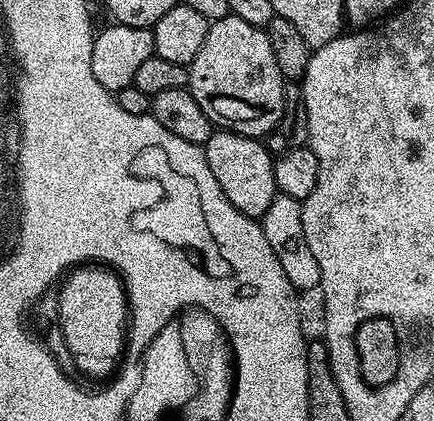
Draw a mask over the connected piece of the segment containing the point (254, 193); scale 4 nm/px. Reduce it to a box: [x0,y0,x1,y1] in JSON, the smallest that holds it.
[203,128,279,220]

